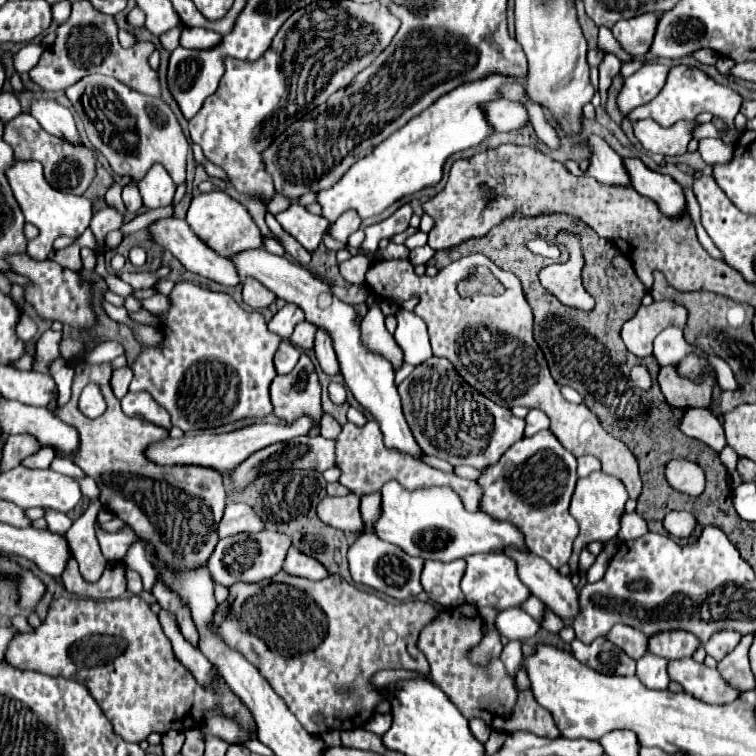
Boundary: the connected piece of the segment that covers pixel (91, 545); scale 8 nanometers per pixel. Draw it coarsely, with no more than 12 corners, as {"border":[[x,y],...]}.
{"border":[[98,500],[66,532],[84,580],[96,582],[104,572],[92,526]]}

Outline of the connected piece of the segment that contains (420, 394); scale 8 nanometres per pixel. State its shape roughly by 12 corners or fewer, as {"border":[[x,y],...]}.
{"border":[[448,358],[398,384],[426,454],[484,470],[524,420],[484,398]]}

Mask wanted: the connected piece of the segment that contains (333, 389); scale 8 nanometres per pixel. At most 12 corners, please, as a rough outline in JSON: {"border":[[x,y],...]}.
{"border":[[338,382],[328,384],[330,400],[346,402],[346,388]]}

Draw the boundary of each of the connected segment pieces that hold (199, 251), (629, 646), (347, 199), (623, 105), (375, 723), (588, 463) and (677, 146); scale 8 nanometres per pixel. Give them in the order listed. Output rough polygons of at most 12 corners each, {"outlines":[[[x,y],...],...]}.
{"outlines":[[[184,218],[146,228],[186,270],[224,286],[240,284],[230,260],[204,244]],[[624,624],[606,638],[632,660],[648,652],[648,638]],[[518,76],[440,96],[318,192],[332,224],[436,186],[452,154],[494,134],[482,104]],[[644,64],[624,80],[618,110],[626,116],[664,86],[668,66]],[[374,714],[364,728],[382,736],[392,724],[392,714]],[[596,456],[578,458],[578,478],[600,470]],[[634,122],[634,136],[648,152],[686,152],[696,122],[662,128]]]}

